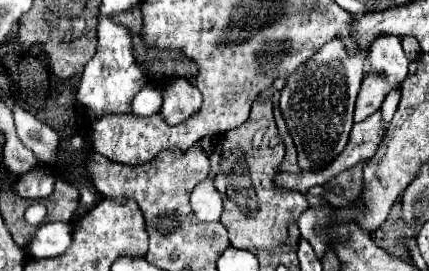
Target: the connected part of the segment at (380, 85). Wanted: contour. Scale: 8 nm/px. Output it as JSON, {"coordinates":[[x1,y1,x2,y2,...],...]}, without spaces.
{"coordinates":[[377,37,369,51,369,75,363,79,361,93,357,97,355,121,363,121,373,115,385,95,399,87,407,77,409,59,401,49,401,41,397,37]]}

